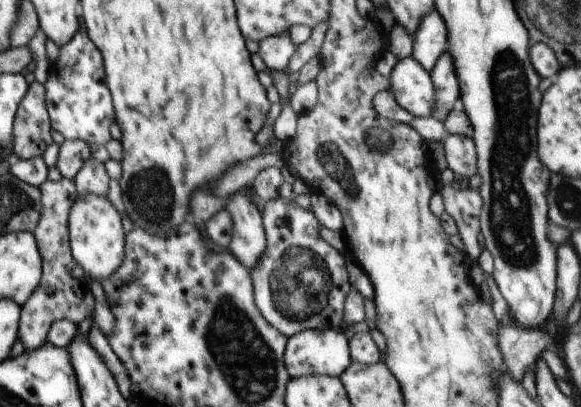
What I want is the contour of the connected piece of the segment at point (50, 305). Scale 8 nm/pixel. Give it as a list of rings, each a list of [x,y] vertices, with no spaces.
[[[62,178],[60,181],[44,181],[40,185],[40,221],[34,229],[40,256],[42,257],[42,276],[38,288],[21,306],[20,332],[18,338],[25,351],[42,347],[50,325],[54,321],[69,320],[78,325],[95,311],[95,299],[90,281],[82,267],[74,261],[69,243],[69,217],[72,205],[77,201],[75,181]]]

